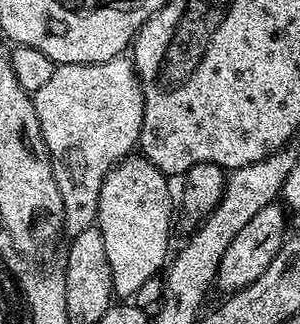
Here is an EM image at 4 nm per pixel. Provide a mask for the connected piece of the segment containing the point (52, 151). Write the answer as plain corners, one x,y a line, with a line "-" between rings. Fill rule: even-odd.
126,55
96,64
60,64
53,70
49,83
33,93
33,99
41,134
53,162
57,190
61,190
63,231
73,237
81,234
81,230
96,227
103,183
116,164
136,151
143,125
143,91
139,77
135,74
134,63

